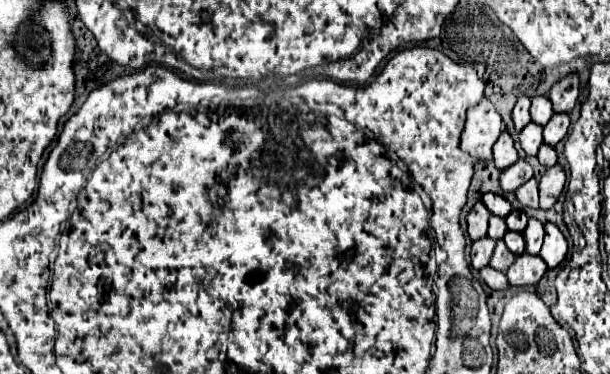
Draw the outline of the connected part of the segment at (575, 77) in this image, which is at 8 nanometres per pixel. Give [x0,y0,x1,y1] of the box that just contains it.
[551,74,579,112]

